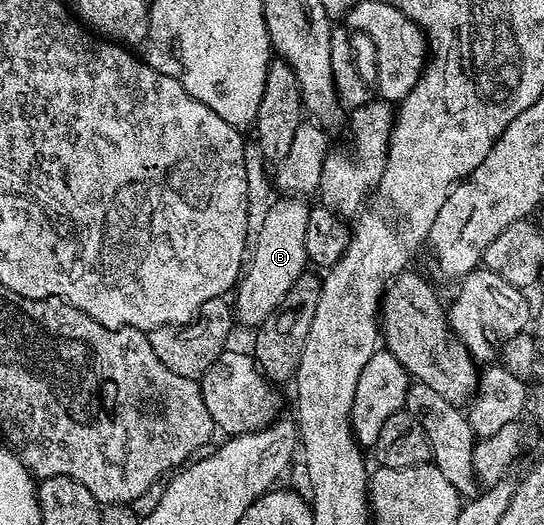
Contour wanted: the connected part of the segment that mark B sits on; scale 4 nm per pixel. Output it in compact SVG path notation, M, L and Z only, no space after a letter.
M281 197L262 217L261 227L256 228L259 245L255 245L255 253L248 260L235 288L235 319L238 324L246 323L250 329L256 328L280 305L283 297L287 297L297 278L306 274L305 238L309 209L310 204L304 198Z

